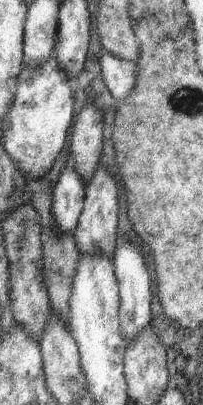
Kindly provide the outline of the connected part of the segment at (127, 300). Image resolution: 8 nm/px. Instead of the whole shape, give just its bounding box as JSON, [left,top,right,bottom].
[111,235,151,346]

